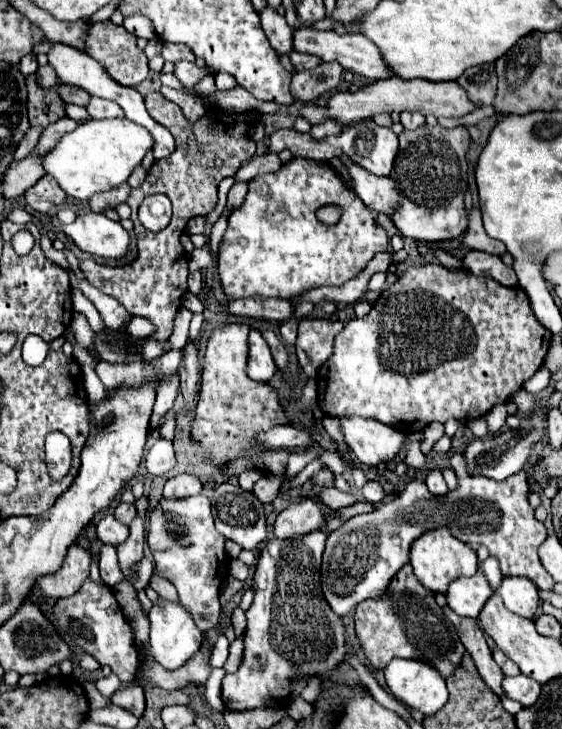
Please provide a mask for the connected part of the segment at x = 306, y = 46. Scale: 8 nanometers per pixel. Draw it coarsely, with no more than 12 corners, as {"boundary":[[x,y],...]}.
{"boundary":[[301,27],[299,53],[337,61],[369,81],[391,77],[379,49],[361,33]]}

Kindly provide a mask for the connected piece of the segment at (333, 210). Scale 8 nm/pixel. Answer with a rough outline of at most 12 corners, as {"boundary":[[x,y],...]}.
{"boundary":[[321,207],[317,217],[325,225],[335,225],[341,217],[341,207]]}

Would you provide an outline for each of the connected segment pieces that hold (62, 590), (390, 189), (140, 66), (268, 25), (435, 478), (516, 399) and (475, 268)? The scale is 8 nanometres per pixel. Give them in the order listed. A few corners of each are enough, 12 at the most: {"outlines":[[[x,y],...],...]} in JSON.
{"outlines":[[[71,545],[63,567],[39,577],[47,597],[71,597],[89,577],[91,555]],[[347,165],[355,193],[373,211],[389,219],[399,207],[395,183],[363,167]],[[111,21],[91,23],[87,55],[121,85],[137,85],[147,57]],[[275,9],[261,13],[263,31],[279,55],[289,55],[293,29]],[[427,469],[425,485],[433,495],[447,493],[441,469]],[[523,389],[511,397],[521,415],[531,415],[537,405],[535,395]],[[471,249],[463,267],[517,287],[517,275],[497,255]]]}

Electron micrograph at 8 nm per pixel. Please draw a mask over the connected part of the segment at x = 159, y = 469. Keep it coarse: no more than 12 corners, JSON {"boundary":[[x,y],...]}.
{"boundary":[[157,439],[145,455],[155,477],[167,475],[177,459],[173,443]]}

